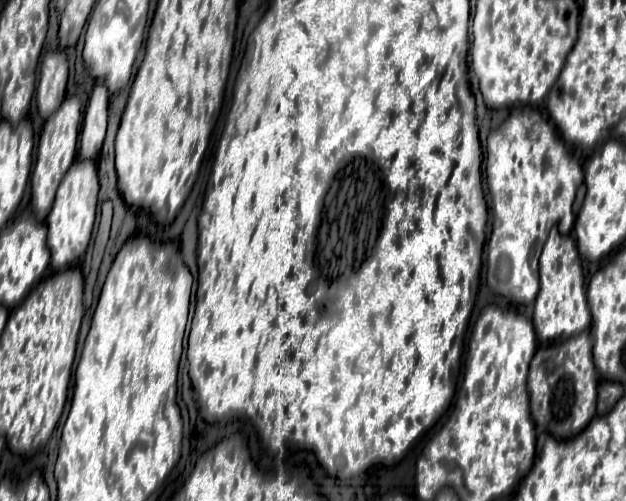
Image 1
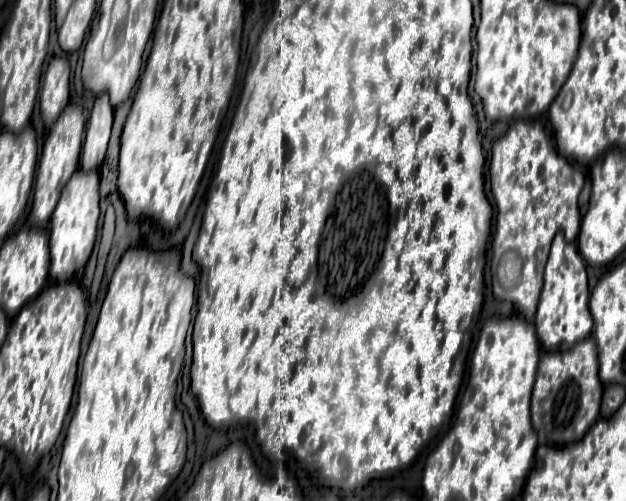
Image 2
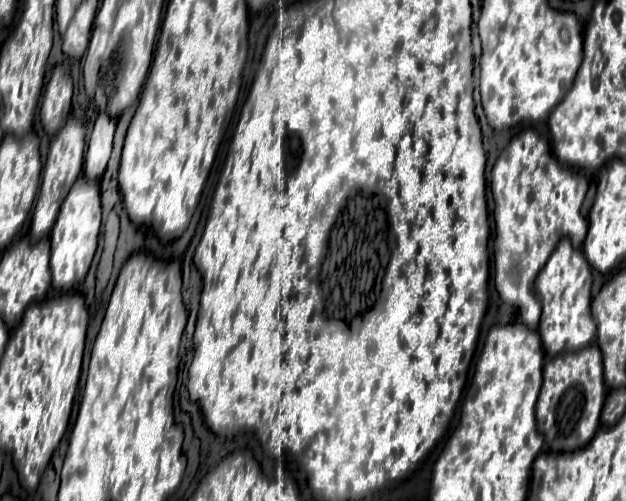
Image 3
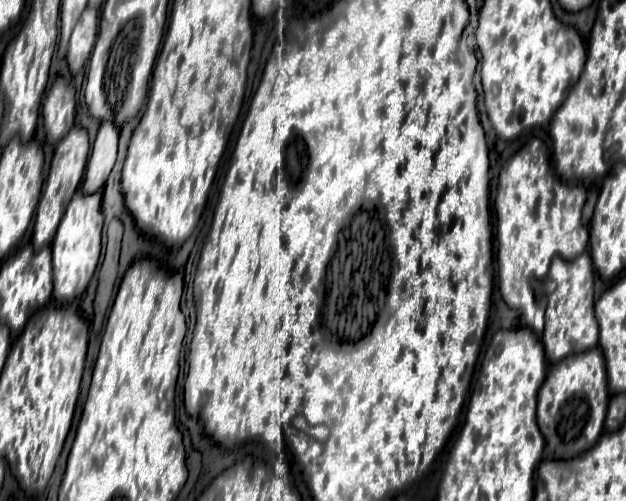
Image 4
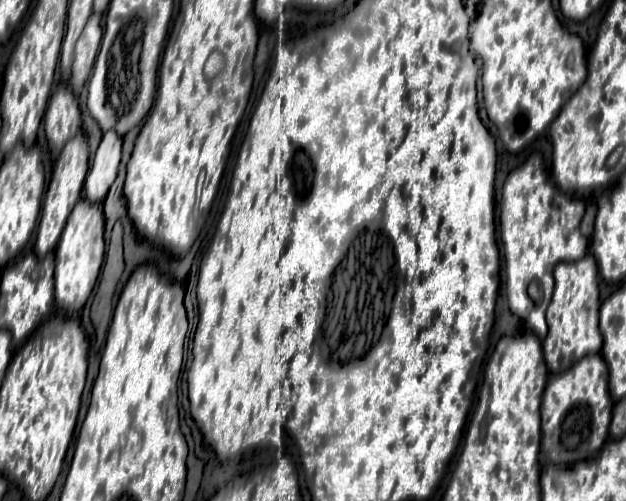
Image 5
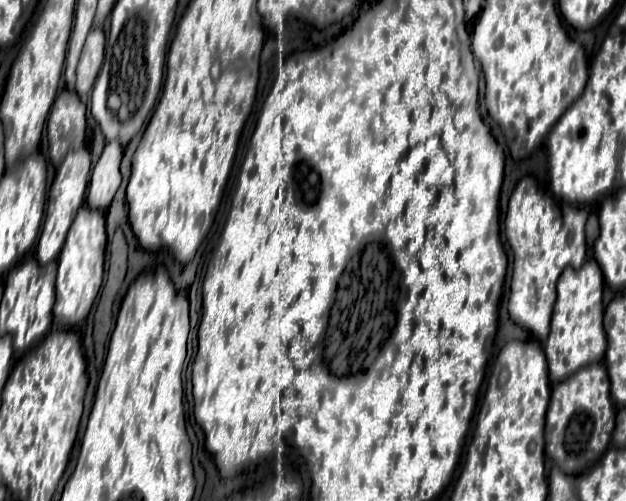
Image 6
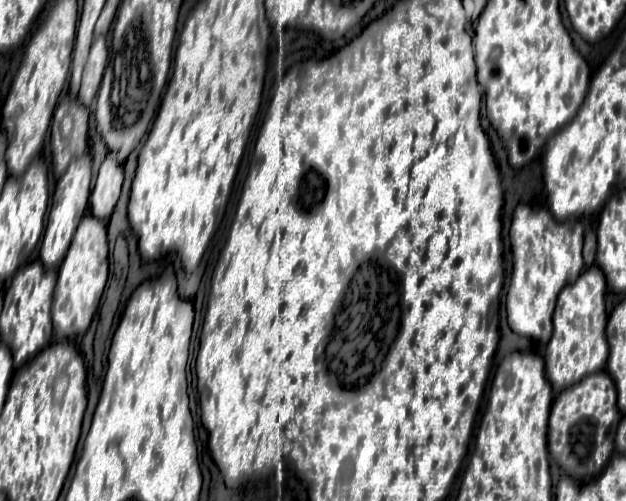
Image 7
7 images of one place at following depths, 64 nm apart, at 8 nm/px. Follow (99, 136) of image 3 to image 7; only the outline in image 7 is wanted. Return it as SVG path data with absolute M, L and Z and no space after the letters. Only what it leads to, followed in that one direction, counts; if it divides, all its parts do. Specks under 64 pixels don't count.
M108 152L108 156L104 158L98 170L96 184L90 194L90 210L96 218L102 218L102 220L110 218L120 196L122 180L124 180L122 164L116 160L116 156L112 156L112 152Z

